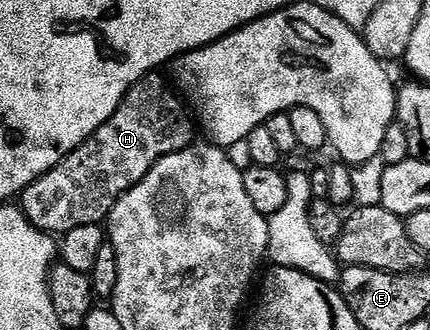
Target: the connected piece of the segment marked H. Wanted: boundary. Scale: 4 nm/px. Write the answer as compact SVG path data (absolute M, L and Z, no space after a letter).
M153 73L135 83L120 102L120 108L78 150L19 196L20 210L39 231L63 237L70 229L78 229L78 225L94 225L107 220L116 202L141 183L158 161L197 142L198 127L185 100L170 83L168 88L162 76Z

